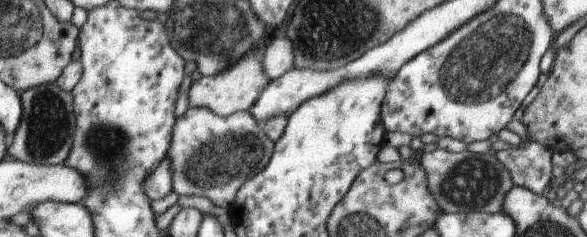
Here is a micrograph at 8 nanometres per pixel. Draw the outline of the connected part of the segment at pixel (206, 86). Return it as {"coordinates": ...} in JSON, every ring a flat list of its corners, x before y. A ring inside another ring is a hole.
{"coordinates":[[255,46,253,50,249,50,249,54,243,54,241,59,231,63,221,74,217,73,192,81,189,89,189,107,209,109,221,117,239,111,250,111,253,104,257,102,257,98,261,96,261,92,265,90,265,86,271,82,265,76,265,68,263,68,262,54,265,49,265,46]]}

